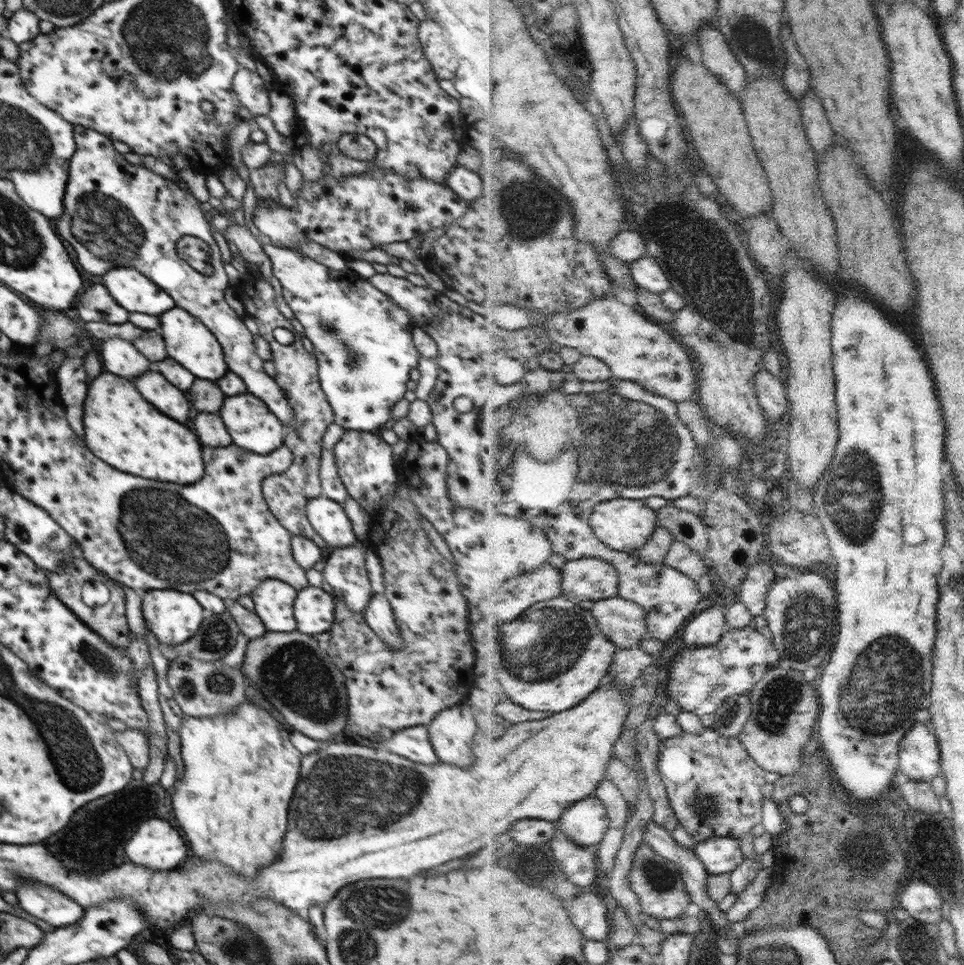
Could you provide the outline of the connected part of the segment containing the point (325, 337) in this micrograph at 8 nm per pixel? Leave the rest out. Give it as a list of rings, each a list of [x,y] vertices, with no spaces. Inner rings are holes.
[[[273,244],[262,245],[263,249],[267,252],[268,258],[270,258],[272,272],[274,276],[280,281],[282,286],[282,294],[284,300],[287,302],[288,306],[294,312],[296,320],[302,324],[304,327],[304,336],[312,342],[314,345],[314,355],[317,358],[317,363],[319,366],[318,376],[319,381],[330,403],[330,406],[335,412],[334,423],[339,424],[345,430],[357,430],[357,431],[368,431],[373,432],[382,428],[391,417],[391,407],[394,406],[398,400],[403,398],[406,392],[406,383],[410,380],[408,374],[410,370],[416,367],[419,363],[419,352],[413,342],[413,332],[406,331],[406,326],[412,327],[413,320],[408,314],[407,310],[404,310],[401,306],[396,306],[383,292],[380,292],[369,280],[361,279],[356,276],[350,270],[333,270],[323,266],[322,264],[308,258],[305,254],[302,254],[298,250],[289,249],[288,247],[278,247]]]

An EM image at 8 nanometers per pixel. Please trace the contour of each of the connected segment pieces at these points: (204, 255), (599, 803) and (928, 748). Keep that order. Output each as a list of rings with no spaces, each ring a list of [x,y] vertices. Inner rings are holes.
[[[186,236],[178,240],[177,253],[191,268],[203,276],[214,274],[214,264],[211,263],[212,248],[204,240]]]
[[[594,795],[572,805],[557,826],[576,842],[596,850],[611,831],[611,823],[607,804]]]
[[[917,723],[900,744],[902,778],[932,782],[940,772],[940,752],[928,726]]]

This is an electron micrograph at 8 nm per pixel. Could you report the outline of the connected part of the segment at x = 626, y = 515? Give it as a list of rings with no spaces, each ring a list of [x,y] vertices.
[[[620,498],[598,505],[591,523],[596,534],[608,543],[608,546],[632,553],[632,550],[643,549],[652,540],[656,529],[660,526],[660,518],[658,511],[648,505],[647,501]]]

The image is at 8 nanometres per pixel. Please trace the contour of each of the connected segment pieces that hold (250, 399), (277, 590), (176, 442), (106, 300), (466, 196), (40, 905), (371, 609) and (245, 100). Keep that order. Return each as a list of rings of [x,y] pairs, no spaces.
[[[237,394],[232,398],[226,398],[220,410],[220,416],[228,428],[233,443],[244,450],[254,454],[270,454],[273,450],[280,448],[285,439],[286,426],[280,419],[253,394]]]
[[[268,579],[260,583],[250,594],[255,604],[254,612],[262,619],[265,629],[274,633],[291,633],[297,630],[294,618],[293,604],[297,597],[297,590],[287,582],[278,579]]]
[[[100,374],[92,386],[88,389],[88,398],[83,404],[85,443],[87,447],[110,466],[136,474],[148,480],[160,480],[160,482],[174,482],[182,486],[192,485],[204,476],[205,464],[202,462],[202,446],[198,438],[176,420],[168,418],[166,414],[158,412],[152,404],[148,404],[138,392],[134,392],[136,386],[130,378],[120,378],[116,374]]]
[[[94,284],[86,288],[78,300],[78,316],[86,322],[108,322],[108,324],[122,324],[128,320],[128,310],[118,306],[114,298],[108,294],[105,286]]]
[[[456,166],[445,178],[444,184],[465,202],[472,202],[485,194],[485,180],[478,172]]]
[[[26,882],[18,888],[16,895],[28,914],[44,920],[55,929],[76,924],[85,915],[84,908],[76,901],[48,886]]]
[[[374,594],[364,610],[365,622],[389,648],[401,648],[405,642],[397,630],[393,608],[384,594]]]
[[[248,69],[236,71],[233,78],[233,89],[241,106],[250,112],[252,117],[258,114],[267,115],[271,109],[269,91],[265,81],[257,72]]]

